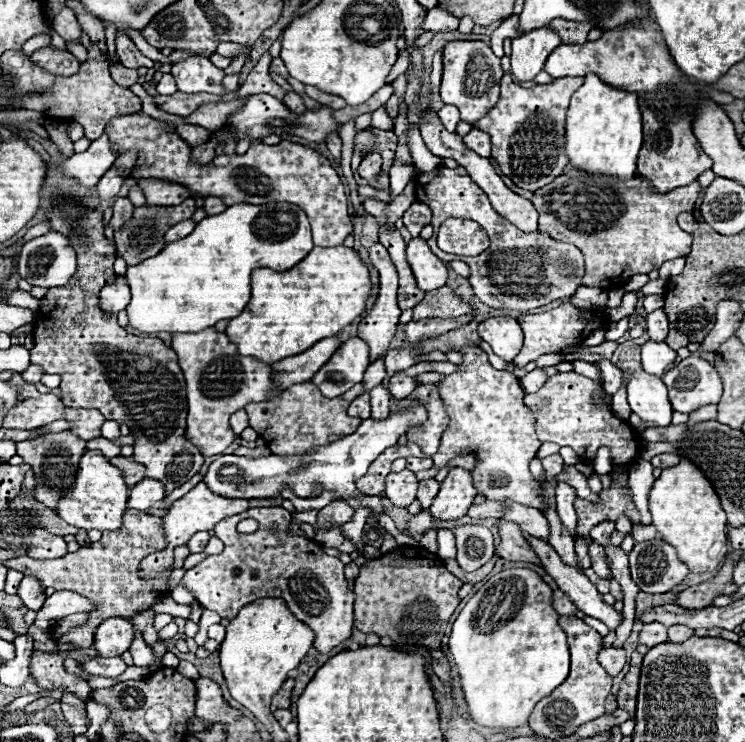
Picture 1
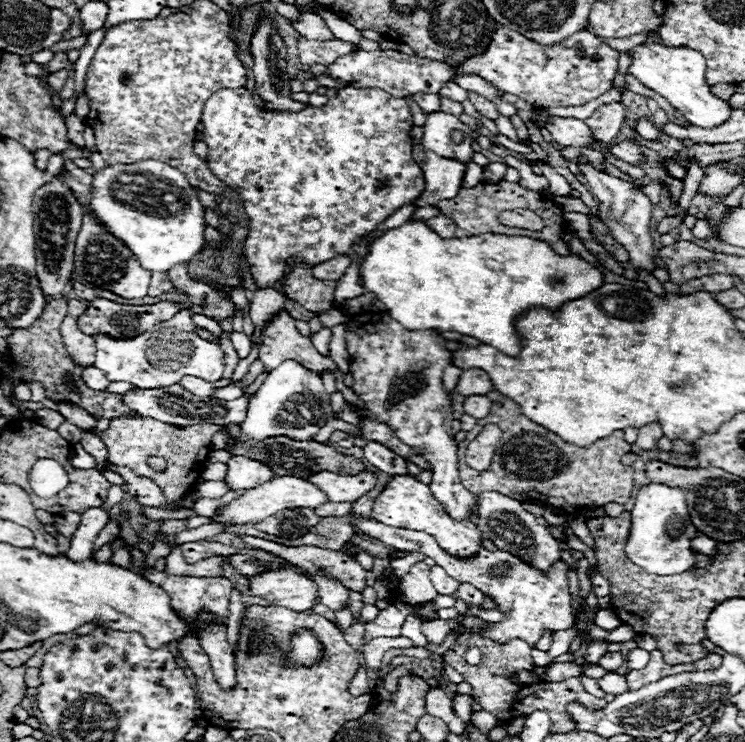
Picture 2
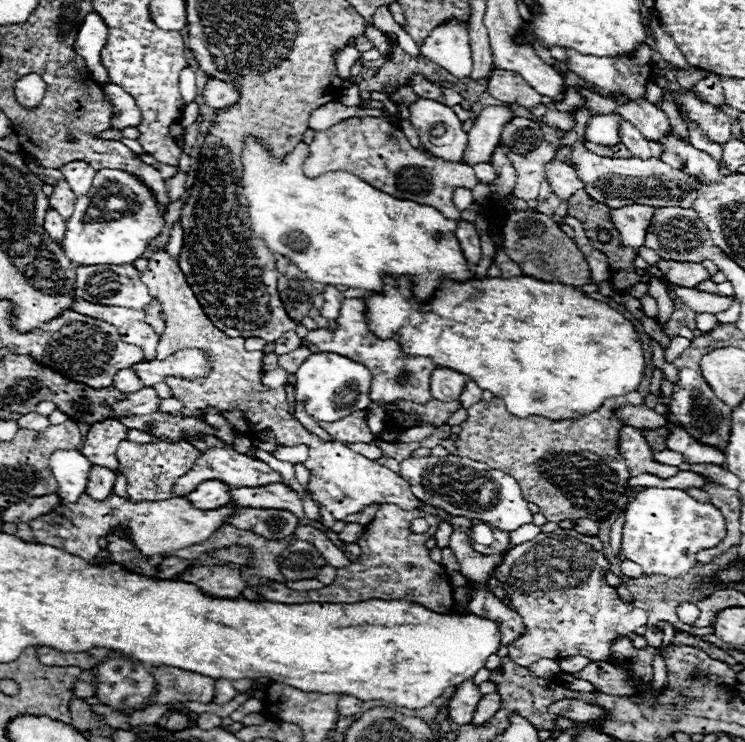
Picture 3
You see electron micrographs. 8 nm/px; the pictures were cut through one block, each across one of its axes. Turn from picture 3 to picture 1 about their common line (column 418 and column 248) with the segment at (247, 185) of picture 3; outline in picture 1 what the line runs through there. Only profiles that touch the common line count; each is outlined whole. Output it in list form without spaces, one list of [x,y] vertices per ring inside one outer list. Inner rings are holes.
[[[234,204],[226,208],[222,214],[208,216],[200,220],[194,228],[194,232],[180,242],[166,244],[166,248],[156,254],[156,258],[148,258],[126,272],[126,280],[132,290],[132,300],[126,308],[130,326],[134,326],[140,332],[146,334],[158,334],[158,332],[200,332],[204,328],[214,326],[218,320],[230,320],[238,316],[244,306],[248,304],[250,298],[250,272],[254,268],[270,268],[270,270],[290,270],[294,268],[300,260],[304,260],[310,250],[314,248],[312,244],[312,234],[310,234],[310,224],[306,214],[294,206],[294,204],[266,204],[266,206],[254,206],[254,204]],[[272,208],[282,208],[282,212],[292,212],[296,214],[296,230],[294,234],[278,240],[264,240],[254,232],[254,220]]]

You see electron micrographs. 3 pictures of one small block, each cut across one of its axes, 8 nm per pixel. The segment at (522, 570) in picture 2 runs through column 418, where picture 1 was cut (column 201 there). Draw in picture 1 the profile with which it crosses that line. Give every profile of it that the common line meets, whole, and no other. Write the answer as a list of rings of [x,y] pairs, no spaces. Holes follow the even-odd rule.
[[[196,532],[192,538],[190,538],[190,542],[188,542],[188,548],[190,548],[190,552],[204,552],[204,548],[206,548],[206,544],[208,544],[208,538],[210,538],[210,534],[208,532]]]

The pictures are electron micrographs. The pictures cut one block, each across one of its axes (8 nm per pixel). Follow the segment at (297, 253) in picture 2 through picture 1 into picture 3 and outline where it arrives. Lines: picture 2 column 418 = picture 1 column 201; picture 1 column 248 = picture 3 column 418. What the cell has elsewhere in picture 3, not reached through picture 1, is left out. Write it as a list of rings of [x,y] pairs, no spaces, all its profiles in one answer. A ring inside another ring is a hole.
[[[364,116],[348,118],[334,124],[328,130],[314,134],[310,144],[310,156],[304,162],[304,172],[312,178],[324,172],[352,172],[364,178],[370,186],[376,186],[390,196],[400,200],[412,200],[418,204],[428,204],[440,210],[446,218],[458,220],[460,212],[452,202],[456,188],[472,190],[478,184],[474,170],[466,164],[448,162],[434,156],[430,150],[416,150],[404,136],[402,130],[394,128],[384,116]]]

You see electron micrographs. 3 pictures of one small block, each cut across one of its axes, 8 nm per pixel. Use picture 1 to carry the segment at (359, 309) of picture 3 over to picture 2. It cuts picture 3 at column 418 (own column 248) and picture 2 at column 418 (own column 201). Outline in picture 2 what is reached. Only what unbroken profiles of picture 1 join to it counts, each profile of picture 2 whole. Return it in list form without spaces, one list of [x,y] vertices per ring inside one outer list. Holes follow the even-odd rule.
[[[360,314],[348,322],[346,350],[350,354],[350,372],[356,380],[352,390],[404,444],[436,458],[436,482],[430,482],[432,494],[444,502],[452,518],[472,518],[468,508],[476,506],[476,496],[458,478],[458,444],[452,436],[454,408],[450,392],[442,386],[442,372],[452,364],[446,340],[438,332],[406,330],[388,314]]]

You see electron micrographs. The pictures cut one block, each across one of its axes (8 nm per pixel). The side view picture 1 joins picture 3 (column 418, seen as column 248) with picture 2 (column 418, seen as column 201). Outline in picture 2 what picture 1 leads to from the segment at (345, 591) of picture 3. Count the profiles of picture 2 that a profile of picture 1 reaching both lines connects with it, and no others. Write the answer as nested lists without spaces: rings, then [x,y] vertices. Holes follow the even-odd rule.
[[[424,562],[414,564],[398,586],[406,594],[406,602],[412,606],[432,602],[438,596],[436,588],[430,582],[430,568]]]

